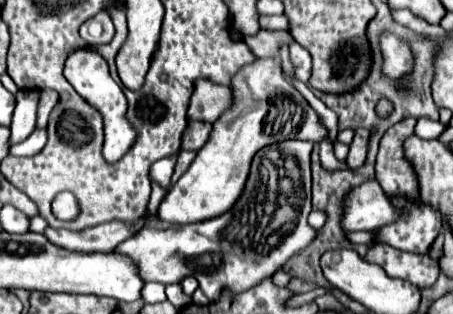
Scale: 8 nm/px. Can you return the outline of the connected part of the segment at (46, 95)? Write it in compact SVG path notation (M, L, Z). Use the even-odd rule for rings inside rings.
M42 90L40 92L40 104L38 104L38 122L36 126L46 126L48 124L48 116L52 112L52 108L58 102L58 94L54 90Z

